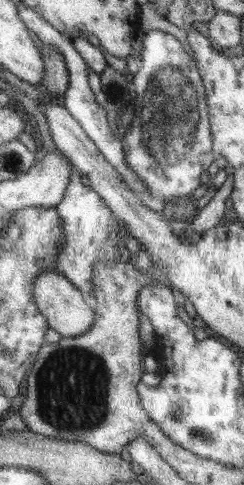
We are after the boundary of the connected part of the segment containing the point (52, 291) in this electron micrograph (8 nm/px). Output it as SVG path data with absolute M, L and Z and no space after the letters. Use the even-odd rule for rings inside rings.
M48 269L35 279L35 305L38 306L39 312L47 318L51 328L59 332L62 337L80 336L90 331L95 325L94 312L84 302L82 294L82 290L72 286L58 270Z

